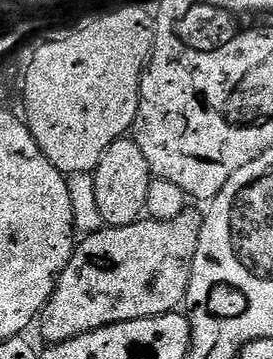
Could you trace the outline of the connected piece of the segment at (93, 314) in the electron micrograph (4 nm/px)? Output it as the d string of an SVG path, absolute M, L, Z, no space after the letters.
M184 212L181 216L164 222L140 220L128 226L108 226L86 235L76 245L65 272L61 272L50 302L43 307L42 315L38 319L37 327L43 333L44 343L73 340L97 328L156 318L178 311L187 301L193 256L197 256L197 240L203 223L198 213L191 213Z

